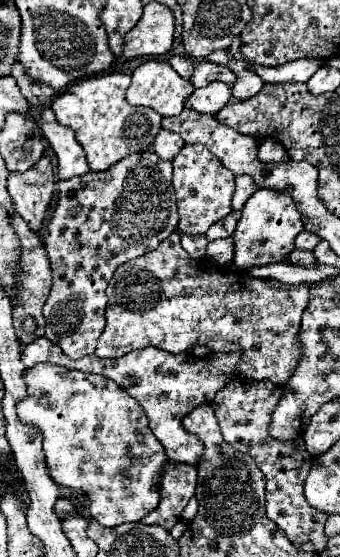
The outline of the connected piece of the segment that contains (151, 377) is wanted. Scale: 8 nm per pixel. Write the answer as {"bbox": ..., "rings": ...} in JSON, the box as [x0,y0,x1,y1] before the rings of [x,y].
{"bbox":[22,336,238,464],"rings":[[[46,336],[36,338],[22,350],[22,362],[26,368],[36,366],[38,362],[54,362],[70,370],[82,370],[82,372],[94,372],[100,376],[106,376],[114,380],[126,394],[136,398],[140,406],[144,408],[150,430],[156,434],[160,444],[166,450],[166,456],[176,462],[188,462],[196,464],[198,456],[202,454],[202,444],[196,442],[196,436],[188,434],[182,428],[182,418],[190,413],[190,410],[198,408],[200,404],[210,404],[216,390],[220,390],[226,380],[236,376],[236,362],[238,352],[232,354],[210,354],[208,358],[194,358],[192,354],[168,354],[160,348],[142,348],[140,352],[130,352],[128,356],[120,356],[116,360],[104,360],[96,354],[88,354],[78,360],[70,360],[64,356],[64,352],[52,344]]]}

